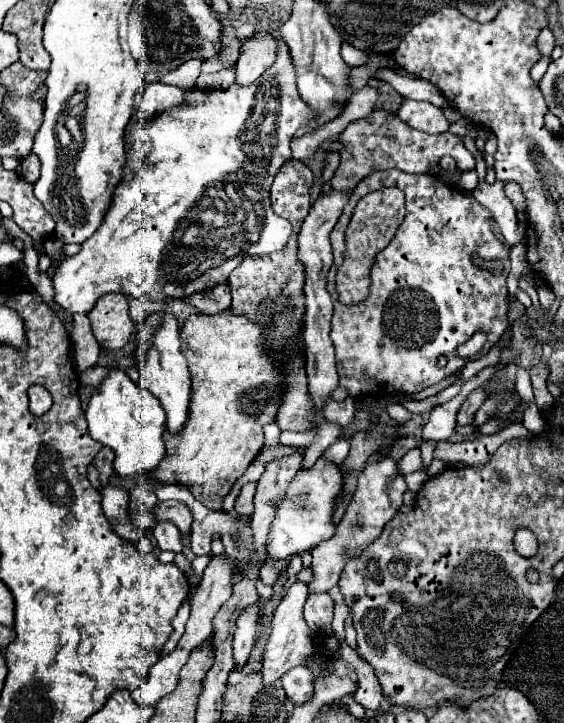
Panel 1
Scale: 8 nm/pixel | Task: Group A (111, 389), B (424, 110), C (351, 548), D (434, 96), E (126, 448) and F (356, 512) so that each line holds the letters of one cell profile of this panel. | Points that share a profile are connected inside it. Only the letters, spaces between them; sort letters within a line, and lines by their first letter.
A E
B
C F
D

